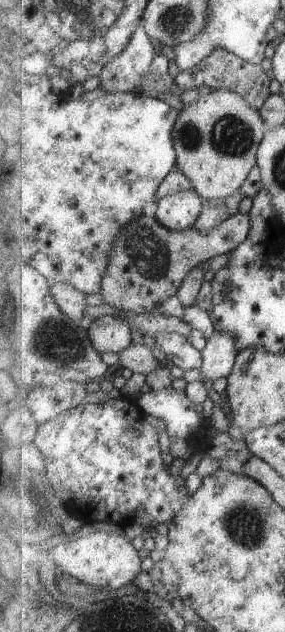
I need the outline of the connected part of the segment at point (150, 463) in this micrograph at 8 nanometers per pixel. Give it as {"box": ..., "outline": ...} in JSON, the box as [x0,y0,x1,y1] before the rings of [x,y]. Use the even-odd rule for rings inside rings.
{"box":[33,396,188,534],"outline":[[[123,396],[109,399],[104,404],[80,404],[78,408],[72,408],[72,410],[66,410],[56,416],[44,418],[39,426],[39,432],[37,433],[33,451],[44,456],[45,465],[43,467],[44,476],[46,477],[47,484],[52,485],[52,490],[58,492],[58,498],[64,502],[64,504],[78,504],[78,508],[96,508],[92,510],[92,520],[106,520],[108,522],[115,523],[120,528],[127,527],[129,524],[140,524],[147,534],[148,531],[153,531],[160,524],[170,525],[170,522],[176,518],[178,512],[182,510],[183,504],[188,497],[185,495],[185,487],[183,480],[178,476],[172,476],[170,474],[169,466],[166,466],[166,462],[162,460],[162,450],[160,450],[160,440],[158,440],[158,431],[152,424],[148,424],[146,421],[147,415],[142,411],[139,405],[136,404],[135,400],[126,399]]]}

